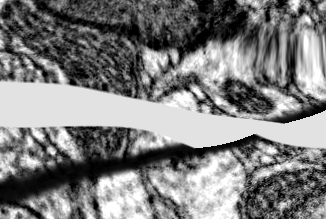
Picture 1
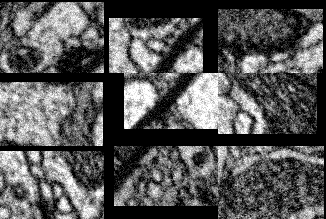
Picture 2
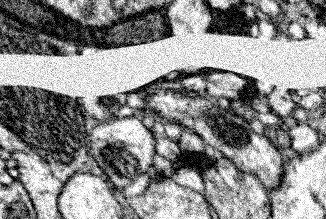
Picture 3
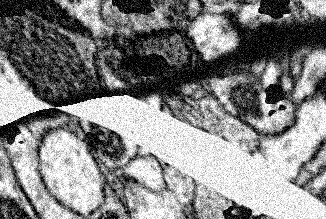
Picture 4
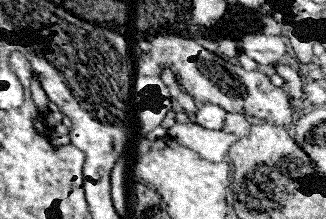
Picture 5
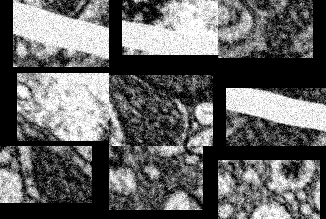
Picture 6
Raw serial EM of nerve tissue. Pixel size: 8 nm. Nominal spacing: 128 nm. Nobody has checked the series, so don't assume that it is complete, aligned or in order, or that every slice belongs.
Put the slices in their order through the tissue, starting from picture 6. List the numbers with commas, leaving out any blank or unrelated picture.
6, 2, 1, 5, 3, 4

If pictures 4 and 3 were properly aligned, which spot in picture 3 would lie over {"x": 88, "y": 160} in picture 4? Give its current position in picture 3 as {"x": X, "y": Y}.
{"x": 104, "y": 192}

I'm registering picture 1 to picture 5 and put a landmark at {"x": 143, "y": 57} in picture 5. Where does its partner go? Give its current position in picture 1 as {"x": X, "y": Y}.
{"x": 176, "y": 81}

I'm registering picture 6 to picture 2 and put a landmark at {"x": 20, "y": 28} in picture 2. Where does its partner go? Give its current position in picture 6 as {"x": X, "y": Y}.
{"x": 104, "y": 7}

